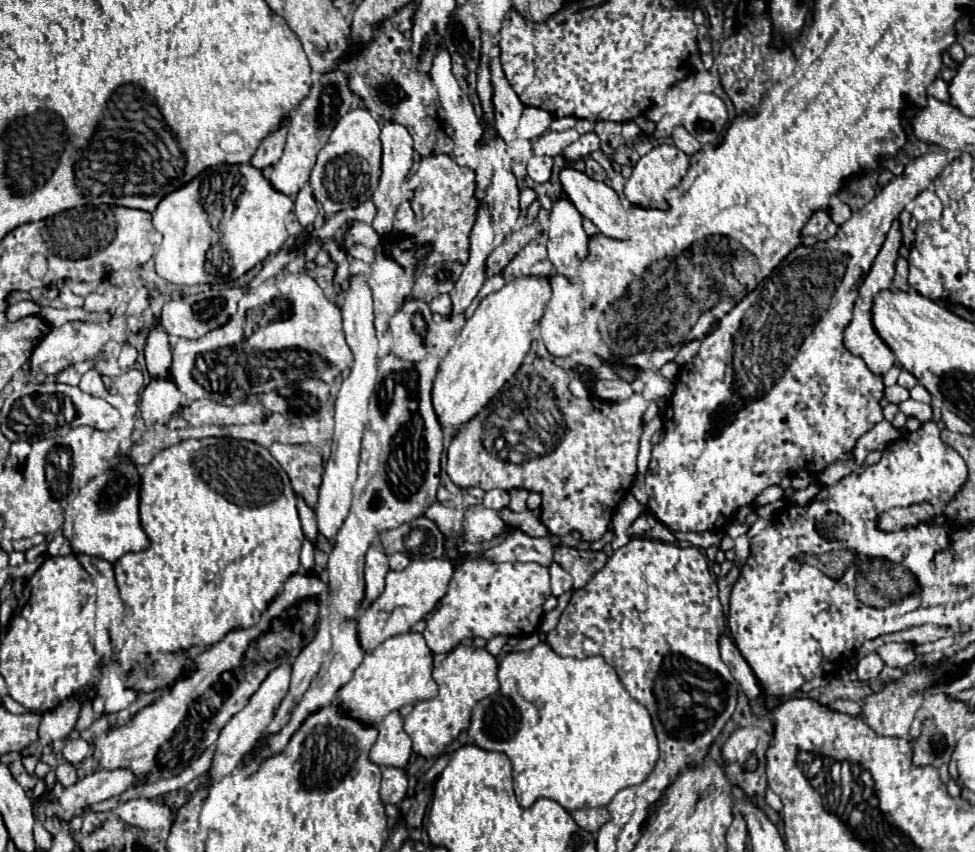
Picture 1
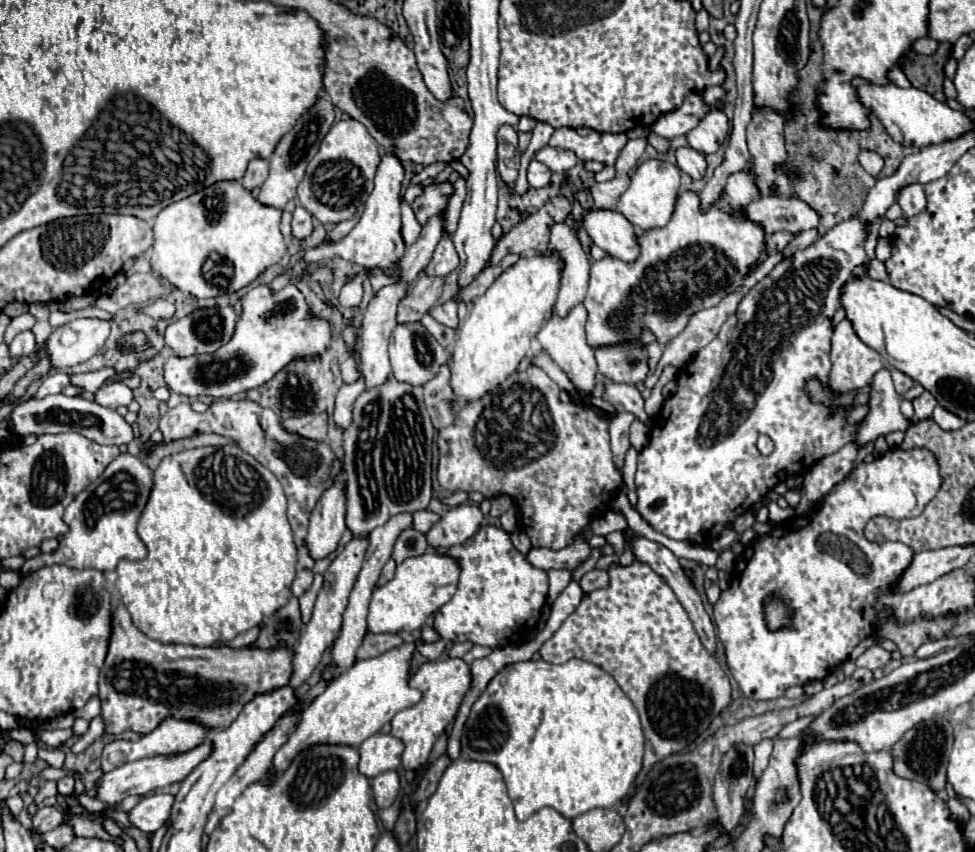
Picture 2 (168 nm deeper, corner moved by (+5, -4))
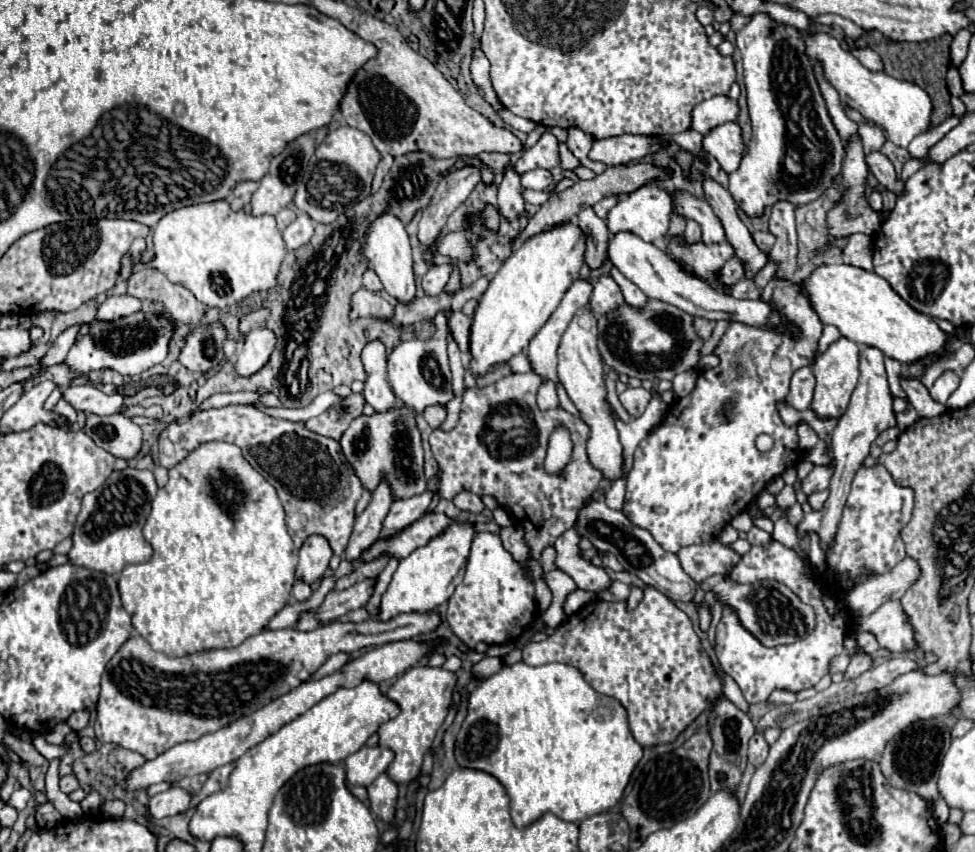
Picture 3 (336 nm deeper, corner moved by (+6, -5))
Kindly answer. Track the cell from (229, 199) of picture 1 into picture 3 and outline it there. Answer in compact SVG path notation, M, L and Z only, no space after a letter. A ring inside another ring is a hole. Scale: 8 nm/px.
M227 200L173 210L159 220L153 232L155 258L145 266L157 268L171 282L191 290L199 302L215 308L237 304L251 292L273 288L287 252L275 216L235 212Z

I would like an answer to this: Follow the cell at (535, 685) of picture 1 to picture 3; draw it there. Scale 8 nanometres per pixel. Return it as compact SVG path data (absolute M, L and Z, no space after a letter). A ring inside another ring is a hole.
M517 662L503 666L471 692L467 718L455 746L459 766L489 772L505 786L511 798L511 818L517 828L531 824L545 812L553 812L567 822L581 822L613 808L621 800L641 756L643 748L633 740L623 704L595 692L583 678L583 672L569 664L527 666Z

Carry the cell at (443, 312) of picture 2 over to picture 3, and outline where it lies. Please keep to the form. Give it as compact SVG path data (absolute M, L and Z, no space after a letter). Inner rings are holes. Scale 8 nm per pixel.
M451 312L447 316L447 326L461 352L469 350L469 324L471 324L471 318L467 318L463 312Z

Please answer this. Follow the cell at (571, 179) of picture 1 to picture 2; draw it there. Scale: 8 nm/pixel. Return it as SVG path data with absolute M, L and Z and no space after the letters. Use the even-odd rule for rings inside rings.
M584 211L584 229L592 241L608 255L632 263L640 255L640 245L634 225L618 211Z

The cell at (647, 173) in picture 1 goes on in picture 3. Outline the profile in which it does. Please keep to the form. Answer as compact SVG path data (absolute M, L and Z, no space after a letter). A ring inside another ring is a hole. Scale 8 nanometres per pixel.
M643 184L641 188L637 188L631 194L625 194L617 206L611 208L609 216L607 216L607 226L611 232L619 232L619 230L627 230L637 234L639 238L643 238L645 242L655 242L659 238L663 238L669 230L669 220L671 220L671 212L673 212L673 198L665 188L659 188L655 184Z

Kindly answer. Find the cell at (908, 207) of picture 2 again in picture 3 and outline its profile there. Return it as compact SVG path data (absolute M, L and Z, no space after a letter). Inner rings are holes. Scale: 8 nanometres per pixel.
M871 152L867 156L867 166L875 174L879 184L885 186L889 192L895 192L897 196L901 196L905 192L905 182L897 176L897 172L895 172L893 164L887 160L887 156L883 156L881 152Z

